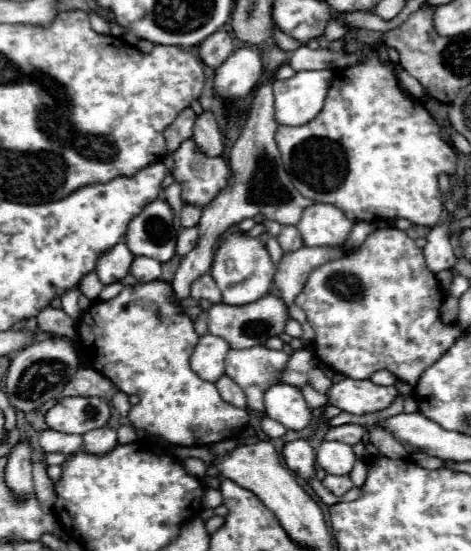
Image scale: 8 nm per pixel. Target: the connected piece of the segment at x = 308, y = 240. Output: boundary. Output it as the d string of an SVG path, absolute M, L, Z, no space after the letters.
M313 204L301 220L297 222L297 230L301 232L303 246L321 248L321 246L343 246L353 222L335 206L329 204Z

